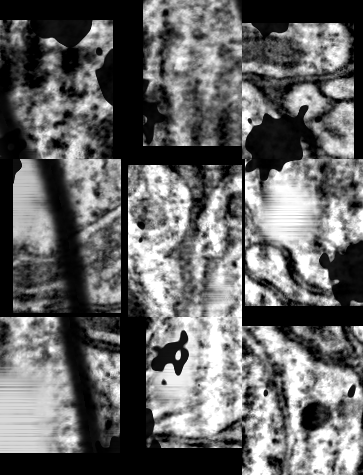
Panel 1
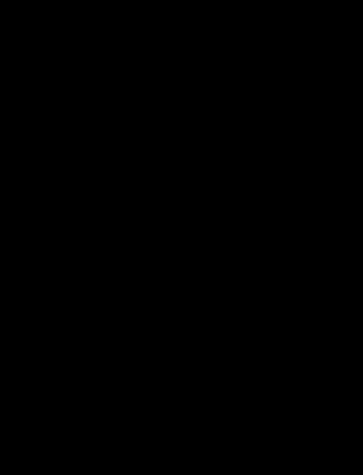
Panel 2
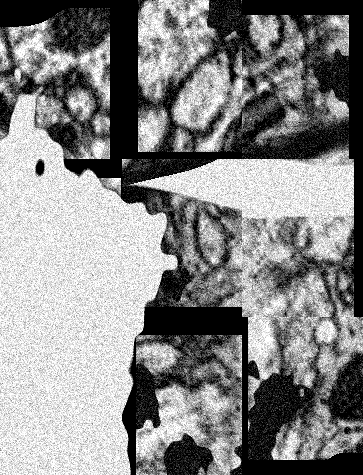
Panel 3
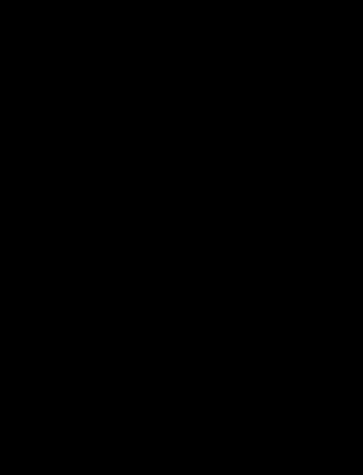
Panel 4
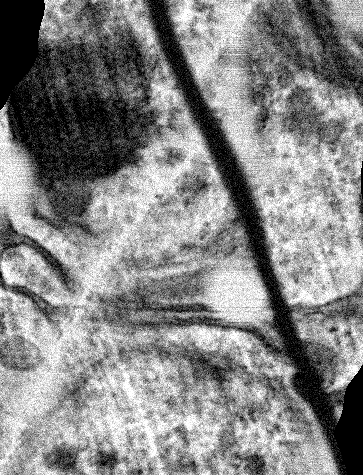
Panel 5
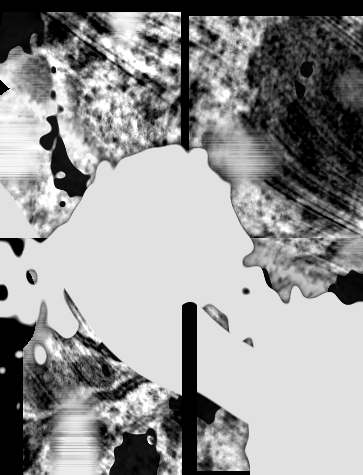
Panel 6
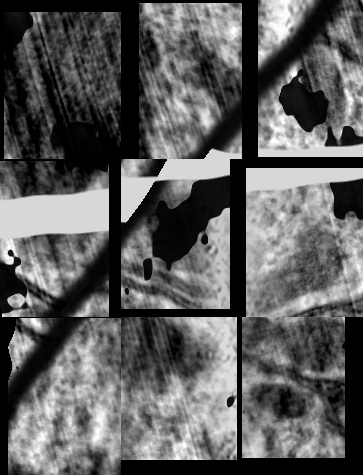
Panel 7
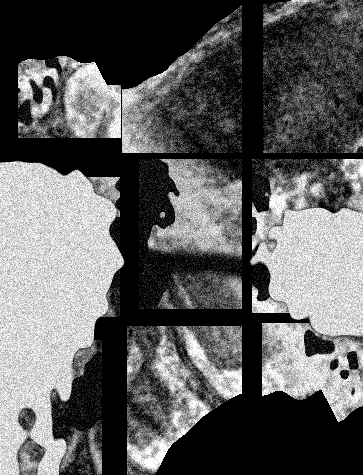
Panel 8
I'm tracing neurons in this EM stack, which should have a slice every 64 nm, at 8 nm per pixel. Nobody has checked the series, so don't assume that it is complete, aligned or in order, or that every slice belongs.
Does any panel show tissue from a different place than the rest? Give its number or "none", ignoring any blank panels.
3

